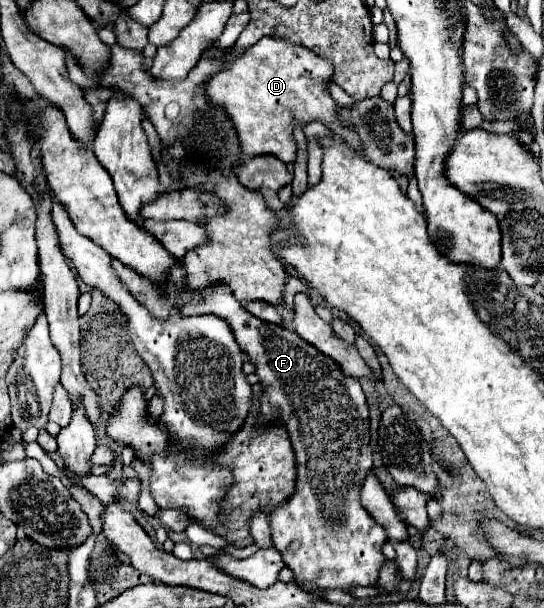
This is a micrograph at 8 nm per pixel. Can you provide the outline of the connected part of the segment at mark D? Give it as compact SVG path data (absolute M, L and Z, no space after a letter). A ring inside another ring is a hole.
M262 38L248 48L238 60L226 64L206 84L210 102L226 108L230 120L236 124L242 152L248 158L276 156L290 164L296 160L294 124L308 124L318 120L326 124L336 136L340 136L354 150L362 150L358 132L342 124L336 102L328 92L328 84L334 76L334 64L320 58L304 46L292 46L282 38Z

